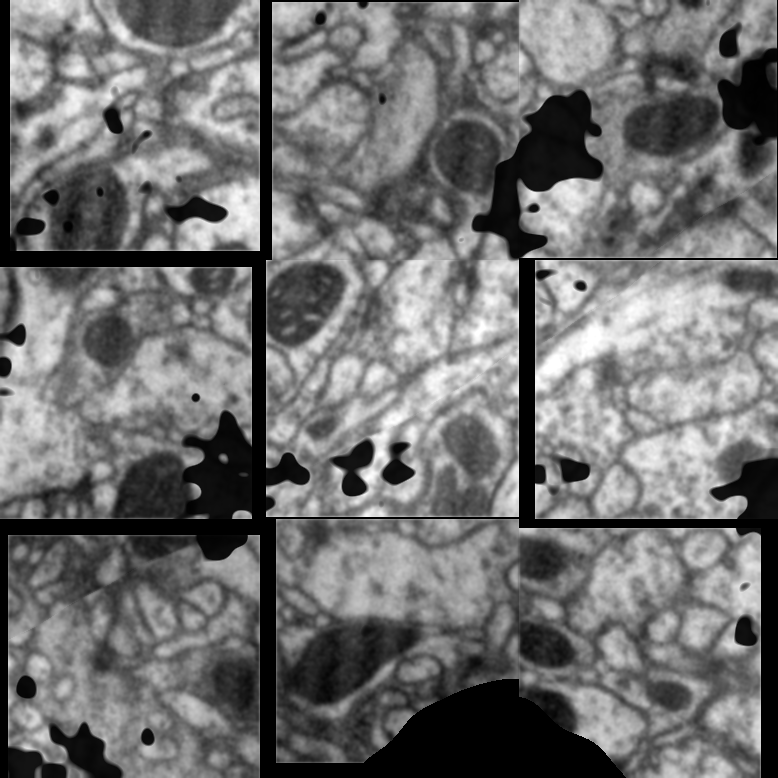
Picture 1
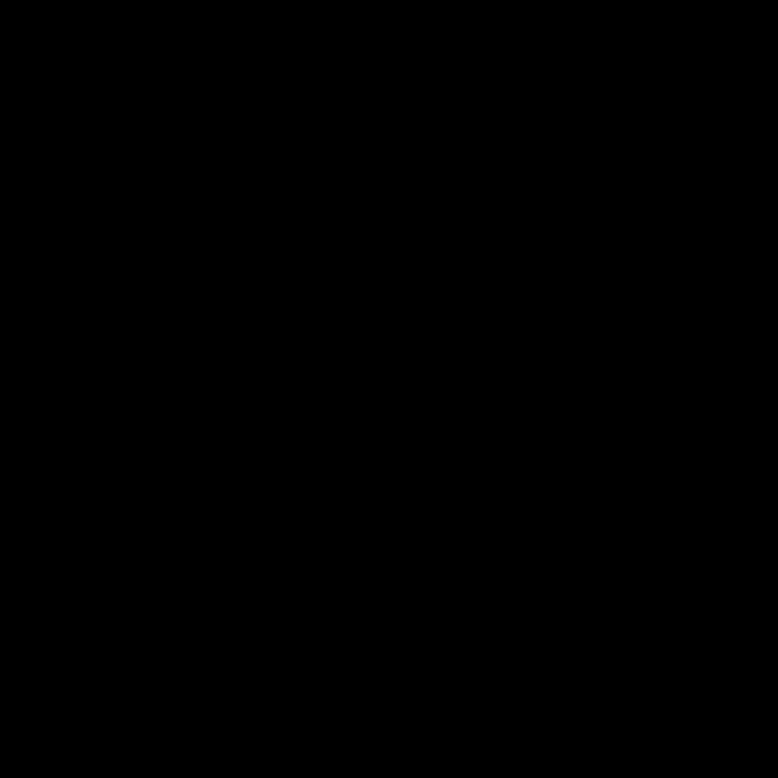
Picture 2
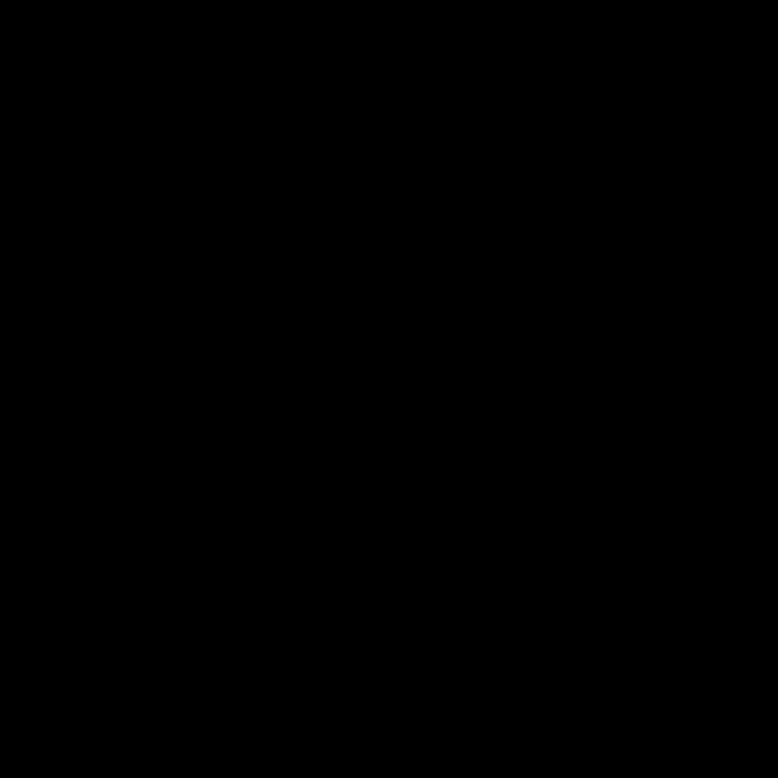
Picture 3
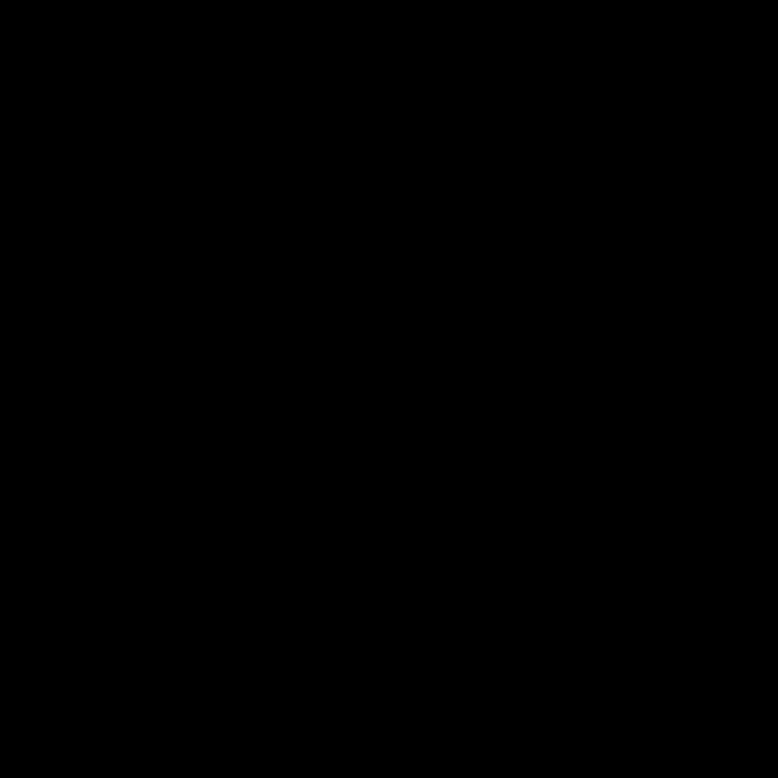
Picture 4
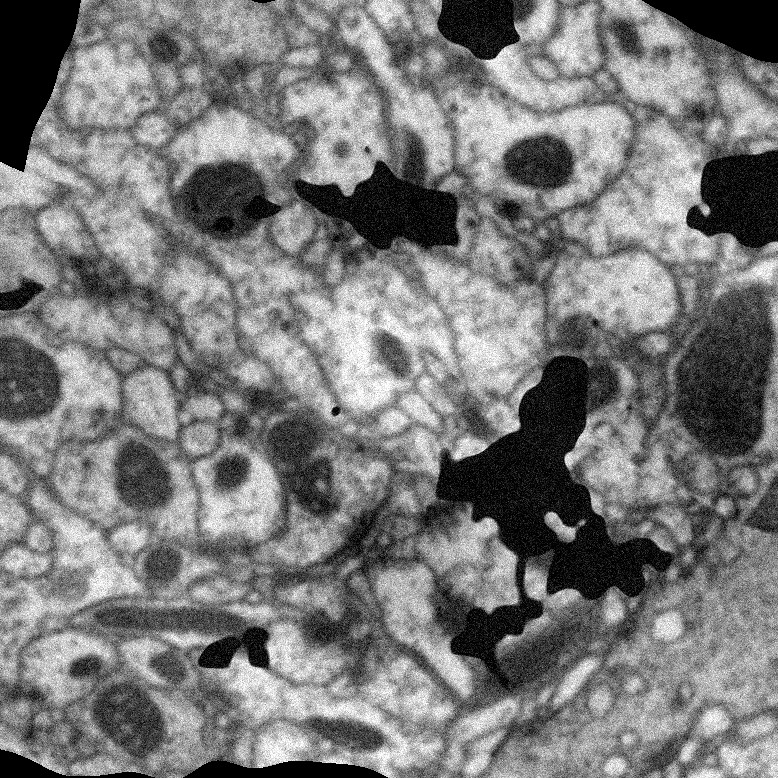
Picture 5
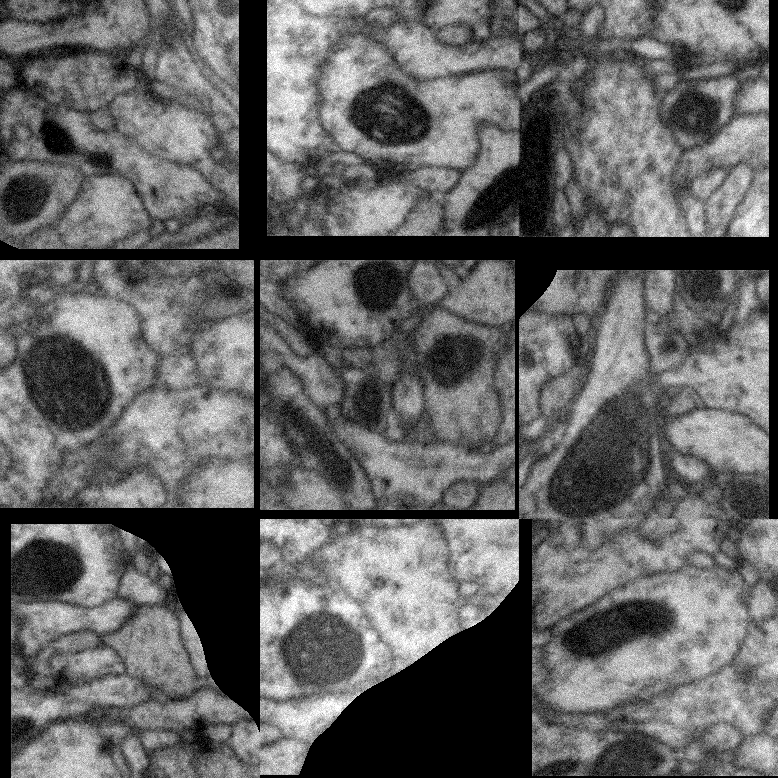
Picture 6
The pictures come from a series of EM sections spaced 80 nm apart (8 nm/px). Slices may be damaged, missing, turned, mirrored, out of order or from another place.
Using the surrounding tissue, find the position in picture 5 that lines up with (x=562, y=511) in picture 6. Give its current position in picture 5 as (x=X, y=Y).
(x=727, y=453)

